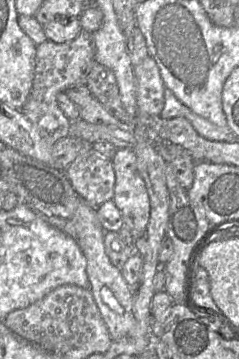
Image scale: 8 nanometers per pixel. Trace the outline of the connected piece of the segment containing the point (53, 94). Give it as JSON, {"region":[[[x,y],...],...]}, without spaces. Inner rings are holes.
{"region":[[[82,30],[75,40],[64,43],[54,43],[51,40],[37,45],[35,72],[29,97],[22,108],[23,114],[41,131],[47,135],[50,142],[58,142],[69,136],[71,121],[57,103],[58,93],[76,85],[84,85],[95,56],[95,46],[92,33]]]}

